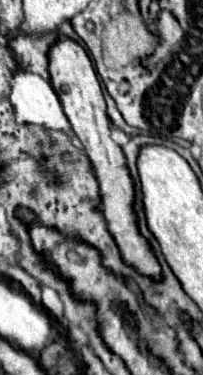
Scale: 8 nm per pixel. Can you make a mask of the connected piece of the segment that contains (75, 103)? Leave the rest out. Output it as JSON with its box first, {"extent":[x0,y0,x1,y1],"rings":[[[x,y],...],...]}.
{"extent":[48,37,160,277],"rings":[[[58,37],[58,41],[48,51],[48,73],[50,73],[52,87],[62,103],[64,115],[68,117],[76,137],[84,145],[90,157],[90,163],[96,171],[100,191],[102,191],[102,209],[108,221],[108,229],[114,235],[124,261],[134,265],[142,275],[158,277],[160,265],[156,257],[152,255],[148,241],[138,233],[138,227],[136,227],[136,217],[132,211],[132,199],[134,199],[132,179],[128,175],[122,149],[110,137],[110,119],[106,115],[106,103],[104,103],[102,89],[100,89],[100,83],[98,83],[98,77],[96,77],[96,71],[94,71],[94,65],[88,53],[76,41],[68,37]]]}

